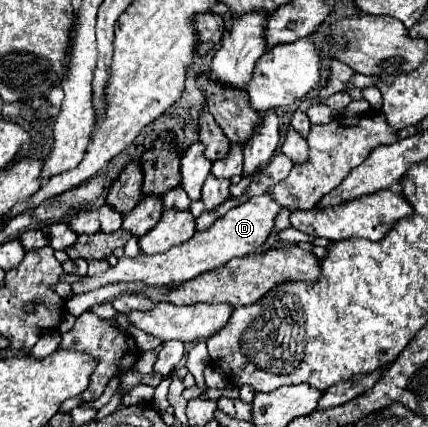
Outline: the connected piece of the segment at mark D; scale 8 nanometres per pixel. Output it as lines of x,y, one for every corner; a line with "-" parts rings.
259,195
253,197
245,203
241,203
239,207
229,209
223,217
215,219
215,223
205,229
205,231
197,231
189,241
185,241
183,245
171,247
165,253
159,255
147,255
147,253
139,253
137,257
119,257
115,267
109,267
105,273
101,275
85,275
81,281
71,285
71,295
81,295
93,289
99,289
103,285
109,283
143,283
147,287
161,287
161,285
171,285
171,283
183,283
189,281
193,277
197,277
199,273
211,271
223,263
227,263
233,257
243,257
247,253
253,253
255,249
259,249
267,237
273,231
273,219
279,213
279,205
269,197
269,195

